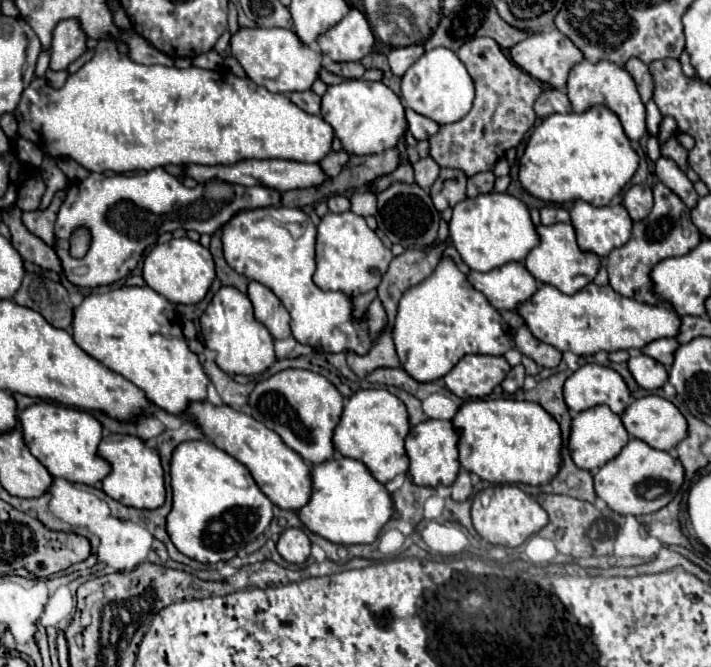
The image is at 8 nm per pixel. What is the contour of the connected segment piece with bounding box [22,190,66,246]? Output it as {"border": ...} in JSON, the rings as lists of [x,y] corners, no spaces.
{"border":[[[66,190],[56,192],[54,198],[52,198],[52,204],[50,204],[48,210],[44,210],[44,212],[34,210],[34,212],[24,212],[24,214],[22,214],[24,226],[26,226],[32,234],[36,234],[38,238],[42,238],[48,246],[54,246],[54,234],[52,234],[50,226],[54,226],[54,222],[56,222],[56,214],[58,214],[58,208],[60,208],[60,204],[62,204],[62,200],[64,200],[64,194],[66,194]]]}

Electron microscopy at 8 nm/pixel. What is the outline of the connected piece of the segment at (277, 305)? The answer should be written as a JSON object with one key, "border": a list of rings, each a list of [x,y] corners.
{"border":[[[252,280],[248,284],[248,298],[254,306],[254,318],[268,328],[272,338],[288,338],[292,334],[290,314],[270,288]]]}

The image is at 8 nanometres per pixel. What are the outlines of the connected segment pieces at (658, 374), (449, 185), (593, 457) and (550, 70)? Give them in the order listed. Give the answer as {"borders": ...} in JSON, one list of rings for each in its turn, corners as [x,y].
{"borders":[[[[640,352],[630,356],[628,370],[634,376],[634,380],[638,382],[638,386],[642,386],[644,390],[656,390],[668,380],[666,368],[660,362],[656,362],[654,358],[640,354]]],[[[442,168],[436,182],[430,186],[430,196],[436,210],[446,210],[466,198],[466,174],[462,170]]],[[[594,406],[592,410],[584,410],[572,418],[570,426],[570,438],[568,438],[568,452],[576,466],[588,472],[596,472],[600,466],[604,466],[608,460],[616,458],[620,450],[628,444],[628,432],[622,426],[622,420],[618,414],[608,410],[608,406]]],[[[556,28],[540,32],[540,34],[534,34],[534,36],[528,36],[526,40],[522,40],[514,48],[510,48],[510,56],[532,78],[538,78],[540,82],[550,84],[556,90],[560,90],[560,88],[566,86],[570,68],[576,66],[582,60],[582,52],[564,34],[560,34]]]]}

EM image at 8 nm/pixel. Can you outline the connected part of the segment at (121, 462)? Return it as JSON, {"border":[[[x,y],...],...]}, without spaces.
{"border":[[[108,434],[106,438],[102,438],[98,446],[98,456],[112,466],[110,474],[102,480],[102,490],[110,498],[122,502],[124,506],[146,508],[146,510],[154,510],[164,504],[166,498],[164,470],[160,466],[160,456],[156,448],[146,448],[144,442],[138,440],[136,436]]]}

